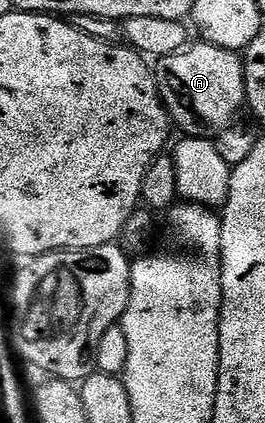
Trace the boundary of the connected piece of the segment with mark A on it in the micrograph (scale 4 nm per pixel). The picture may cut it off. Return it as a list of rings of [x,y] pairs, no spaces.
[[[195,41],[190,44],[189,49],[167,55],[164,59],[154,64],[155,84],[159,90],[159,100],[163,108],[171,116],[172,124],[183,130],[182,134],[197,139],[211,139],[219,135],[225,128],[236,122],[235,114],[245,107],[244,91],[245,81],[243,77],[243,60],[234,51],[226,51],[217,45]]]

